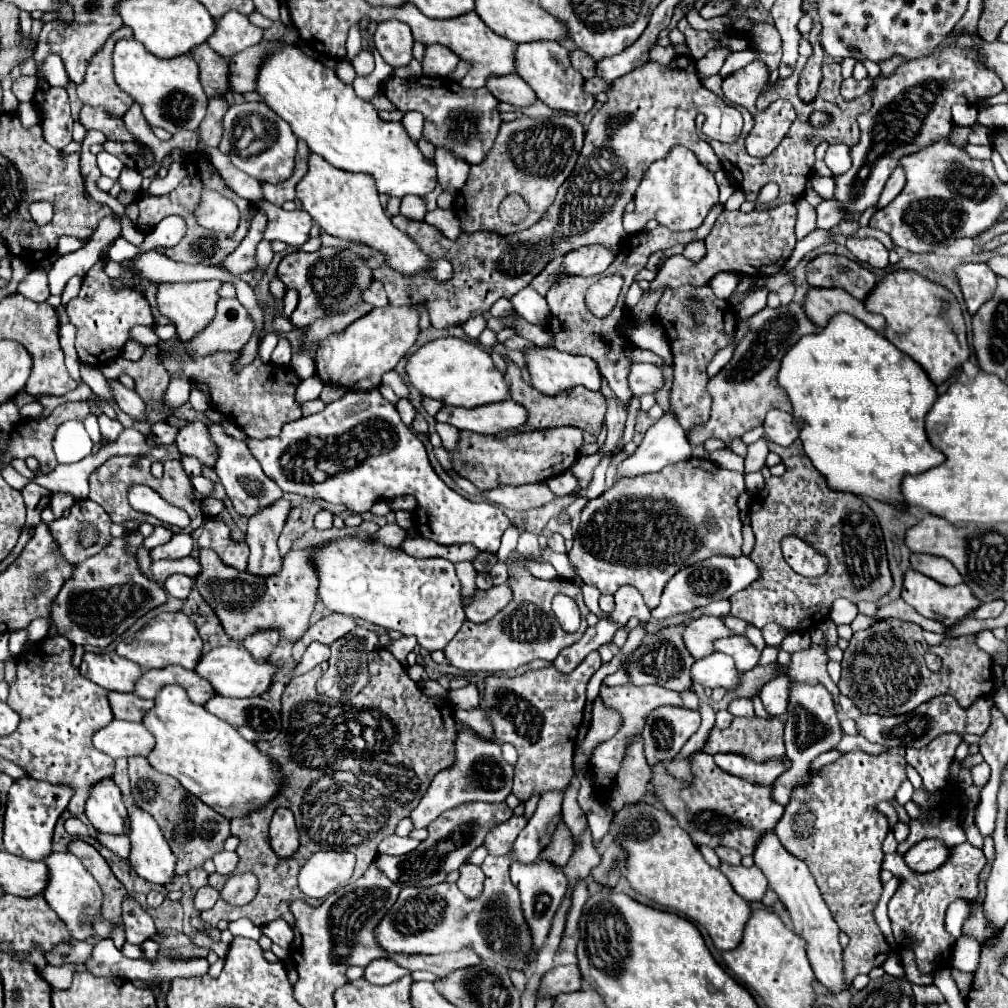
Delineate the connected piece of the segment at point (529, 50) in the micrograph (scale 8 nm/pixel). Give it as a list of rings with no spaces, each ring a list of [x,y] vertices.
[[[536,41],[536,43],[518,45],[516,69],[518,69],[518,75],[534,89],[536,97],[544,101],[550,109],[580,115],[580,113],[588,113],[596,103],[594,95],[584,91],[584,77],[572,67],[570,51],[560,43]]]

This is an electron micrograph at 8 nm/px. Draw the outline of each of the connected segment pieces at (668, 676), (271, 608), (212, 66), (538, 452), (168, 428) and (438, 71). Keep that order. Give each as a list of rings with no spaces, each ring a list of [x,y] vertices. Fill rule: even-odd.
[[[680,623],[680,625],[664,627],[664,629],[656,631],[648,645],[640,645],[626,659],[626,663],[622,667],[628,673],[630,683],[634,683],[634,685],[650,685],[650,683],[654,683],[654,685],[662,685],[662,687],[674,689],[674,691],[694,691],[694,681],[690,677],[690,669],[692,669],[696,659],[688,653],[688,649],[686,649],[686,645],[682,641],[682,629],[686,625],[688,623]],[[644,657],[648,657],[648,659],[644,659]],[[642,659],[644,659],[644,669],[652,669],[652,671],[638,671],[638,661],[642,661]]]
[[[200,549],[198,559],[202,561],[202,573],[194,581],[194,587],[216,611],[226,633],[238,641],[260,629],[278,629],[288,639],[300,639],[308,629],[310,613],[318,597],[318,573],[312,563],[312,551],[300,549],[290,551],[282,563],[278,575],[254,577],[246,571],[226,567],[212,549]]]
[[[206,43],[200,45],[198,49],[194,49],[190,55],[200,67],[200,79],[202,79],[202,87],[204,87],[206,95],[224,97],[230,89],[228,63],[224,61],[224,57],[220,57],[216,51],[212,51]]]
[[[556,427],[544,431],[512,433],[504,439],[494,435],[480,435],[474,431],[460,431],[456,453],[452,453],[452,465],[456,473],[476,485],[480,491],[490,491],[500,485],[526,485],[542,483],[550,477],[558,477],[568,471],[578,459],[582,445],[582,431],[576,427]]]
[[[162,421],[162,423],[156,423],[156,425],[154,425],[150,437],[152,437],[152,441],[154,441],[156,445],[168,445],[168,443],[174,441],[176,431],[178,431],[176,427],[172,427],[172,425],[168,425],[166,421]]]
[[[428,45],[422,59],[422,71],[428,77],[446,77],[454,71],[456,63],[458,57],[450,49],[442,45]]]

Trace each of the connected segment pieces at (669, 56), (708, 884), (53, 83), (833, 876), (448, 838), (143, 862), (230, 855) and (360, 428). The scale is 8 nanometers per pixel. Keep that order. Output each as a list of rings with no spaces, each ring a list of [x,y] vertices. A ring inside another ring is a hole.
[[[656,45],[656,47],[650,51],[650,59],[656,61],[656,63],[662,63],[662,65],[668,65],[674,57],[676,57],[676,53],[674,53],[674,47],[672,47],[672,45],[668,45],[668,47]]]
[[[638,803],[616,813],[610,835],[628,851],[626,879],[632,889],[654,903],[678,911],[688,921],[700,923],[720,951],[730,951],[740,945],[744,925],[752,909],[750,903],[738,897],[722,871],[710,867],[688,833],[678,827],[678,821],[662,809],[662,805]]]
[[[50,55],[48,59],[44,59],[44,65],[38,69],[38,77],[46,81],[50,87],[66,87],[68,83],[66,69],[58,55]]]
[[[886,749],[880,755],[870,755],[864,751],[850,751],[842,755],[838,761],[826,765],[822,771],[810,775],[810,783],[806,789],[796,789],[792,801],[786,805],[784,817],[776,825],[776,835],[786,851],[794,857],[800,857],[810,873],[816,879],[816,885],[822,893],[822,899],[828,903],[828,909],[838,923],[838,927],[850,935],[848,945],[843,949],[844,975],[848,983],[860,973],[870,973],[874,967],[882,967],[888,957],[888,943],[874,921],[874,907],[882,895],[882,843],[888,835],[888,819],[874,809],[878,801],[888,801],[896,795],[898,787],[906,781],[906,749]]]
[[[466,803],[466,805],[458,805],[458,807],[454,807],[454,809],[448,809],[448,811],[442,813],[436,821],[430,823],[430,827],[428,827],[428,839],[422,841],[416,851],[412,851],[412,853],[408,853],[408,855],[400,855],[400,857],[378,855],[376,865],[388,875],[390,881],[398,883],[400,887],[408,887],[408,885],[414,885],[414,887],[430,887],[430,885],[442,883],[450,871],[458,871],[464,863],[468,863],[472,851],[482,845],[486,833],[490,833],[490,829],[494,829],[494,825],[500,825],[502,821],[508,821],[510,817],[512,817],[512,809],[510,809],[506,803],[502,803],[502,805],[486,805],[486,803]]]
[[[128,807],[130,815],[130,841],[132,853],[130,863],[134,871],[156,885],[168,885],[174,879],[176,857],[162,837],[158,823],[150,817],[150,813],[142,811],[140,807]]]
[[[220,851],[212,857],[214,865],[216,865],[216,871],[220,875],[228,875],[236,869],[236,863],[238,863],[238,855],[234,851]]]
[[[370,389],[370,391],[348,391],[348,393],[346,393],[344,397],[340,397],[338,401],[326,405],[326,409],[324,409],[322,413],[316,413],[316,415],[302,417],[302,419],[298,419],[298,421],[286,423],[286,425],[282,427],[282,433],[280,433],[278,437],[262,439],[262,441],[258,441],[258,439],[246,439],[246,445],[248,445],[250,453],[252,453],[252,455],[258,459],[258,463],[262,465],[264,473],[266,473],[270,479],[274,479],[286,493],[296,493],[296,495],[308,497],[308,499],[324,499],[324,501],[334,503],[334,505],[344,505],[346,509],[350,509],[350,511],[354,511],[354,513],[360,513],[360,515],[366,513],[366,511],[370,511],[370,507],[372,507],[376,501],[386,501],[386,499],[392,499],[392,497],[396,497],[396,495],[412,495],[412,497],[416,499],[416,513],[426,515],[426,525],[416,525],[416,533],[418,533],[420,537],[432,539],[434,543],[440,543],[440,545],[472,543],[472,545],[474,545],[476,549],[480,549],[480,551],[496,553],[498,547],[500,547],[500,537],[502,537],[502,533],[510,527],[508,517],[504,515],[504,511],[502,511],[498,505],[490,505],[490,503],[486,503],[486,501],[482,501],[482,503],[468,501],[468,499],[464,499],[462,495],[458,495],[456,491],[452,491],[452,489],[434,473],[434,469],[432,469],[432,465],[430,465],[430,461],[428,461],[424,443],[402,423],[402,419],[400,419],[400,415],[398,415],[396,407],[394,407],[390,401],[386,401],[378,389]]]

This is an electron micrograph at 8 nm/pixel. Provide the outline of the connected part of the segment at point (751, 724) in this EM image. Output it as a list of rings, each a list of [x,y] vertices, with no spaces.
[[[736,717],[728,729],[716,729],[714,727],[708,733],[706,745],[702,749],[698,749],[698,751],[710,753],[710,755],[716,755],[716,753],[742,753],[742,755],[748,755],[750,759],[754,759],[756,763],[764,763],[764,761],[770,761],[774,757],[784,755],[782,729],[784,729],[784,723],[782,723],[780,717],[770,717],[770,719]]]

